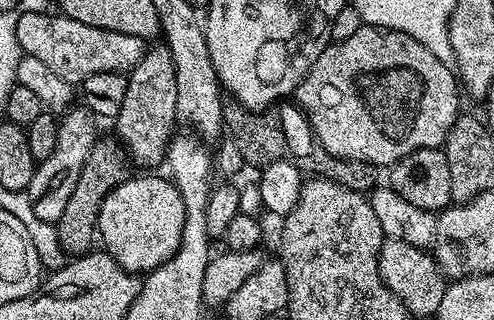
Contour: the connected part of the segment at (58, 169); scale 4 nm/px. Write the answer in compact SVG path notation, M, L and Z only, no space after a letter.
M82 105L72 106L62 112L57 129L57 149L53 149L49 157L38 160L33 181L29 181L25 192L31 198L33 213L37 213L41 221L58 224L61 213L65 213L65 204L77 186L77 177L81 177L81 165L85 165L85 157L89 157L95 144L95 123L97 124L96 116Z

